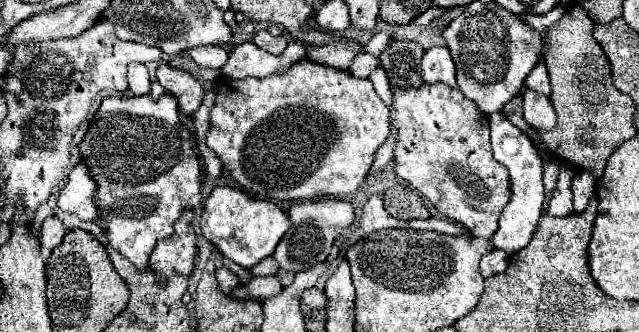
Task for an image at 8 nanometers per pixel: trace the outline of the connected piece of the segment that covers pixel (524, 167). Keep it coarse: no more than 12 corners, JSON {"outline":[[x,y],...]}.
{"outline":[[503,112],[491,114],[493,158],[511,200],[491,238],[515,254],[543,214],[543,162]]}

